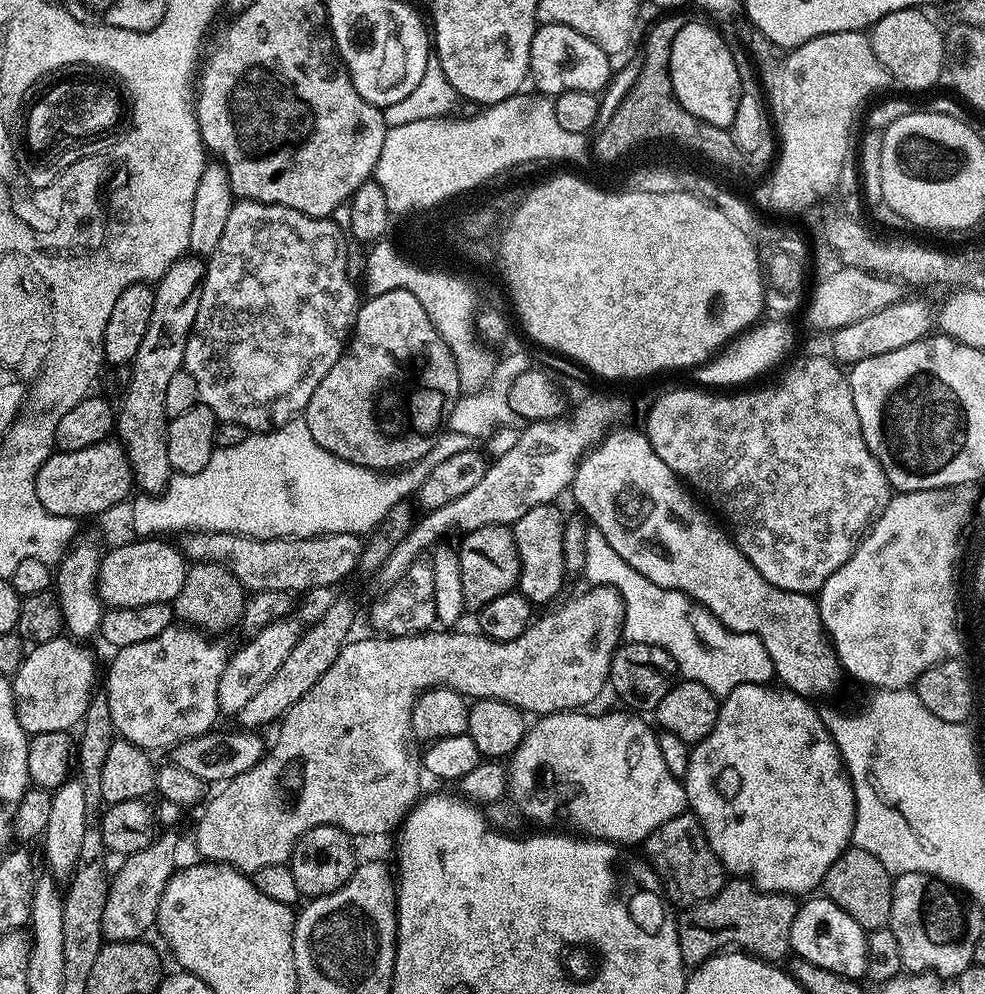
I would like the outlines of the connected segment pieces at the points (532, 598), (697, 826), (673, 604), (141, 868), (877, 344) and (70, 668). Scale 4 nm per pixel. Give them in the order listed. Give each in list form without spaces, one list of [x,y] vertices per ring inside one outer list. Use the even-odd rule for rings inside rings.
[[[555,503],[539,504],[534,506],[534,510],[526,510],[526,514],[522,514],[522,518],[518,518],[515,524],[511,525],[520,555],[518,591],[534,606],[548,603],[551,605],[551,600],[559,594],[560,587],[566,583],[562,562],[562,534],[566,516],[556,507]]]
[[[685,814],[670,818],[670,822],[662,822],[658,830],[651,832],[642,841],[643,848],[645,852],[643,855],[660,877],[667,895],[673,901],[676,899],[678,903],[684,904],[680,906],[701,904],[714,898],[724,889],[725,866],[718,858],[718,854],[714,854],[697,816]]]
[[[589,527],[586,534],[586,566],[582,573],[583,579],[588,579],[587,582],[592,586],[603,586],[605,588],[612,588],[613,591],[620,595],[620,601],[624,603],[624,623],[622,625],[622,636],[629,644],[653,644],[662,650],[666,650],[666,654],[670,654],[670,658],[676,664],[677,673],[685,680],[693,680],[702,686],[706,686],[706,690],[710,690],[718,698],[729,696],[738,686],[743,684],[768,684],[773,679],[774,673],[772,670],[772,663],[770,662],[770,654],[766,654],[766,646],[762,646],[762,642],[751,632],[730,632],[724,627],[720,621],[715,620],[712,615],[705,610],[701,604],[697,604],[685,592],[675,592],[669,588],[658,586],[654,582],[650,582],[650,578],[646,578],[642,574],[638,574],[638,570],[634,570],[622,558],[618,558],[618,553],[614,551],[614,546],[610,546],[610,542],[606,542],[606,538],[602,538],[599,530]]]
[[[164,832],[155,837],[147,848],[138,850],[123,861],[120,873],[115,873],[108,889],[106,906],[102,910],[102,930],[109,941],[139,941],[148,931],[157,927],[156,915],[162,902],[162,894],[166,890],[172,873],[177,871],[176,847],[180,844],[180,836],[176,832]]]
[[[901,298],[874,314],[866,314],[866,318],[858,318],[858,322],[850,322],[850,326],[836,329],[830,336],[830,352],[841,365],[851,366],[866,358],[878,358],[878,354],[890,354],[890,350],[902,350],[910,342],[923,340],[933,328],[934,308],[924,300]]]
[[[59,636],[48,642],[33,645],[24,657],[12,677],[11,685],[16,700],[16,717],[24,732],[33,736],[38,733],[56,733],[75,729],[84,719],[86,706],[94,691],[94,662],[91,656],[80,647],[71,637]]]

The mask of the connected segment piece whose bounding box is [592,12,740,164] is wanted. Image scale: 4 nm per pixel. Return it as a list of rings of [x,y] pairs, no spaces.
[[[672,12],[663,16],[652,25],[644,40],[644,58],[641,57],[639,74],[628,94],[612,115],[604,130],[595,135],[592,142],[592,154],[604,161],[612,162],[630,151],[637,142],[646,142],[669,136],[678,136],[692,148],[704,150],[706,154],[722,160],[724,164],[740,164],[740,158],[734,156],[736,144],[731,133],[722,127],[712,126],[694,118],[673,96],[672,79],[669,76],[670,48],[674,37],[688,21],[682,12]]]

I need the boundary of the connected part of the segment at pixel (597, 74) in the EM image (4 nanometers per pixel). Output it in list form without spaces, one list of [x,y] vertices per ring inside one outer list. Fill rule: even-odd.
[[[540,24],[534,34],[534,42],[530,42],[530,73],[531,83],[536,83],[537,93],[554,98],[566,90],[586,90],[600,94],[607,87],[614,73],[613,61],[590,38],[578,34],[578,30],[570,30],[570,26],[561,24]]]

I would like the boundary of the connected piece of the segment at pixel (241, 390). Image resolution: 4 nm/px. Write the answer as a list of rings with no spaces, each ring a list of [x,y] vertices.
[[[237,199],[226,220],[226,228],[219,239],[218,248],[207,257],[204,283],[200,289],[198,318],[190,338],[186,342],[183,371],[188,372],[198,382],[200,403],[214,410],[217,421],[225,424],[241,424],[249,433],[272,432],[286,422],[297,419],[310,402],[310,394],[318,390],[318,382],[330,374],[330,366],[338,362],[350,339],[353,324],[356,322],[356,288],[348,281],[348,248],[344,245],[345,233],[335,224],[335,219],[322,216],[307,216],[298,210],[290,210],[277,204],[263,204],[253,200]]]

